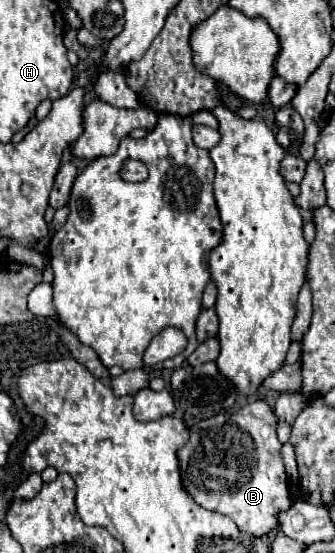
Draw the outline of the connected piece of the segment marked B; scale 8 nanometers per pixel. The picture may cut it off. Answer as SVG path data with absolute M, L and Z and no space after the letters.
M252 401L230 415L216 415L190 427L190 441L180 449L184 487L204 509L230 517L240 531L264 537L280 521L278 515L292 507L288 477L276 437L276 415L266 401Z

